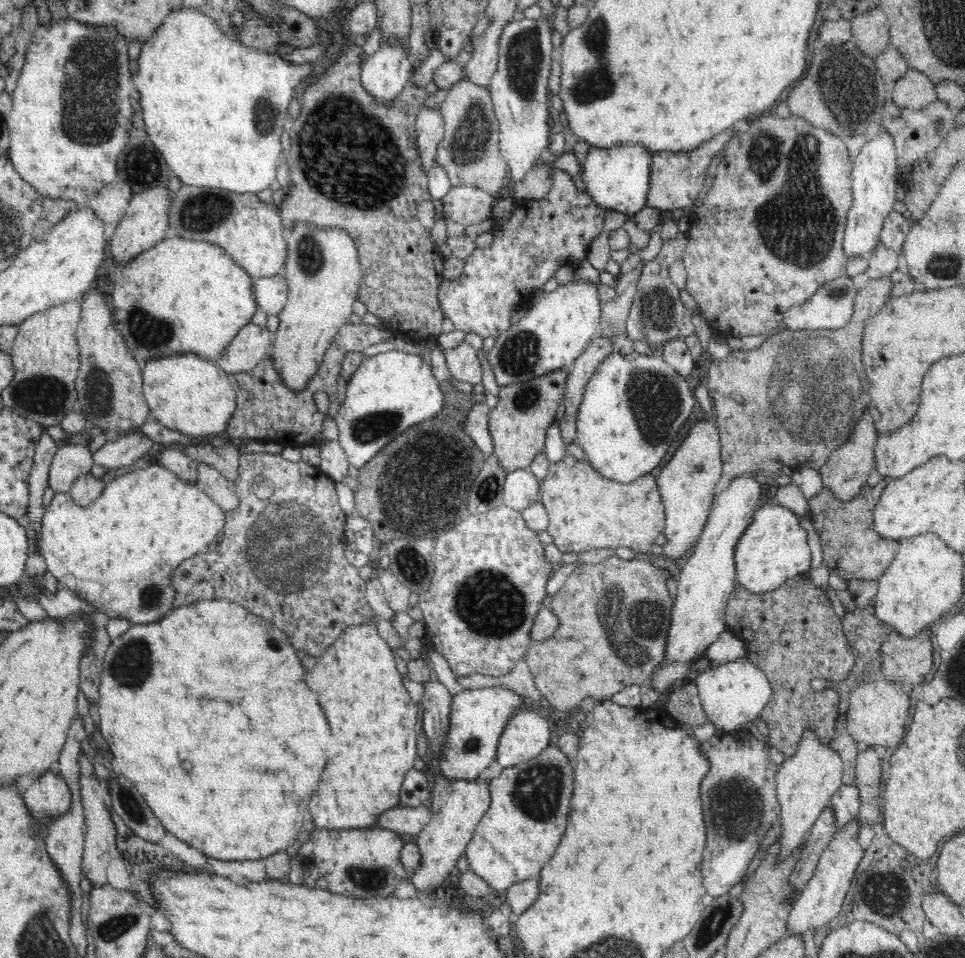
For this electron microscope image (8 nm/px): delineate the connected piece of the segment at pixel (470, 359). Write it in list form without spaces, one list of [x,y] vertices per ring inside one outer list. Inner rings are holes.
[[[464,342],[458,348],[444,350],[444,360],[451,378],[472,385],[481,382],[482,367],[476,357],[476,350],[468,343]]]

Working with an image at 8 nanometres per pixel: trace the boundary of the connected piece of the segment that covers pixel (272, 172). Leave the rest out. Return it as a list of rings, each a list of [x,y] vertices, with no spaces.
[[[179,9],[169,15],[156,34],[142,43],[140,58],[138,58],[138,74],[132,75],[133,84],[140,92],[140,106],[142,107],[142,122],[146,126],[146,134],[156,147],[156,150],[164,157],[169,170],[178,177],[183,185],[203,186],[204,188],[222,188],[230,192],[240,194],[257,193],[266,190],[272,182],[276,181],[276,166],[283,161],[284,152],[280,145],[280,135],[289,127],[289,119],[286,109],[288,103],[294,96],[294,90],[302,86],[310,74],[312,74],[312,63],[303,65],[292,65],[282,59],[278,54],[262,53],[248,49],[242,45],[241,40],[236,40],[235,36],[227,34],[214,23],[214,20],[205,16],[197,9]]]

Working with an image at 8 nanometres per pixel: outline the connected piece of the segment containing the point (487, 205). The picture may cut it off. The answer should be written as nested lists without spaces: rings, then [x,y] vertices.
[[[460,185],[452,186],[441,201],[445,216],[466,227],[492,218],[495,198],[474,185]]]

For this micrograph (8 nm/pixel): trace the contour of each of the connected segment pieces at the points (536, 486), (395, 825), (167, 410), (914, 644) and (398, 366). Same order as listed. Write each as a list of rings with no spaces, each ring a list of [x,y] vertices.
[[[528,469],[511,471],[506,476],[504,504],[520,512],[530,508],[532,502],[540,502],[540,483]]]
[[[428,804],[415,807],[396,806],[386,810],[376,818],[376,827],[388,829],[396,834],[416,836],[430,820],[431,809]]]
[[[176,354],[166,358],[152,358],[142,365],[143,395],[149,410],[166,428],[188,436],[210,436],[221,434],[237,408],[237,394],[229,373],[224,372],[213,360],[206,360],[195,354]]]
[[[927,629],[906,638],[894,630],[880,646],[882,674],[890,682],[916,684],[932,670],[932,645]]]
[[[392,347],[389,351],[383,348],[375,355],[364,356],[350,380],[342,383],[344,400],[341,400],[333,418],[338,426],[337,441],[345,452],[348,463],[356,469],[366,466],[372,457],[381,451],[381,448],[402,434],[406,428],[436,416],[444,404],[444,394],[440,391],[439,382],[432,375],[430,363],[425,362],[416,354],[398,351]]]

